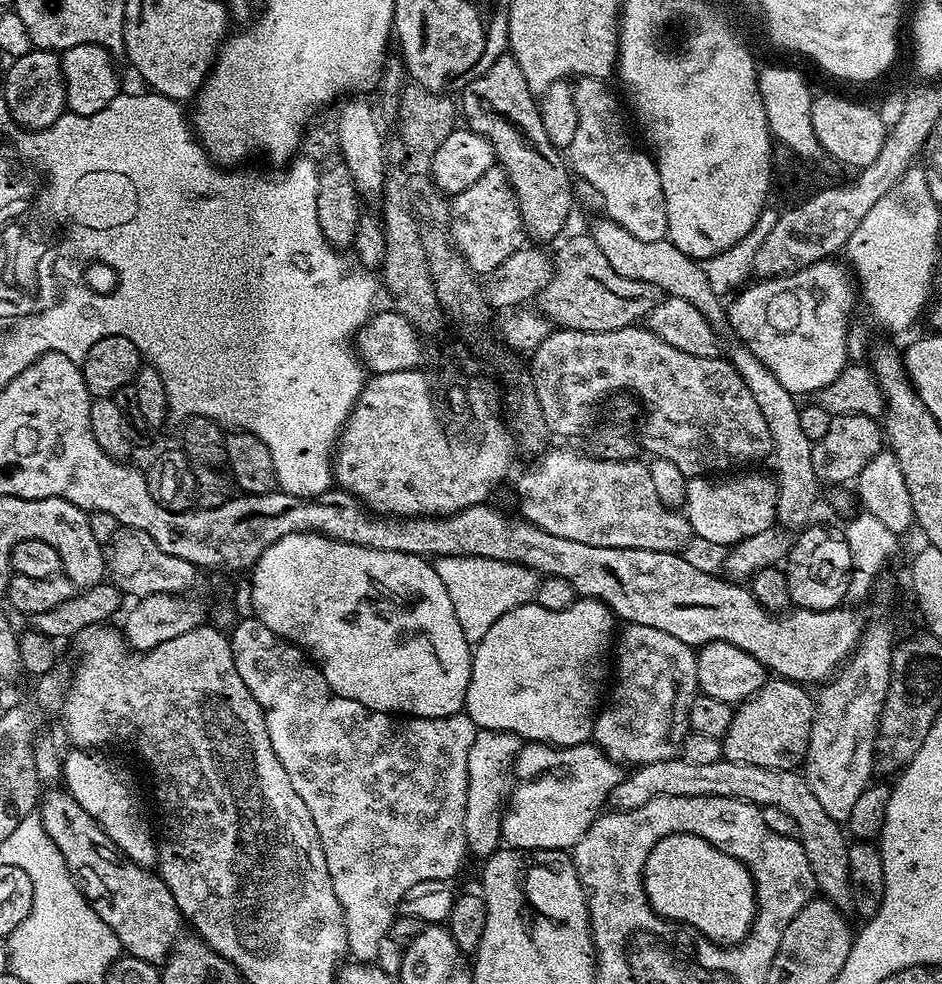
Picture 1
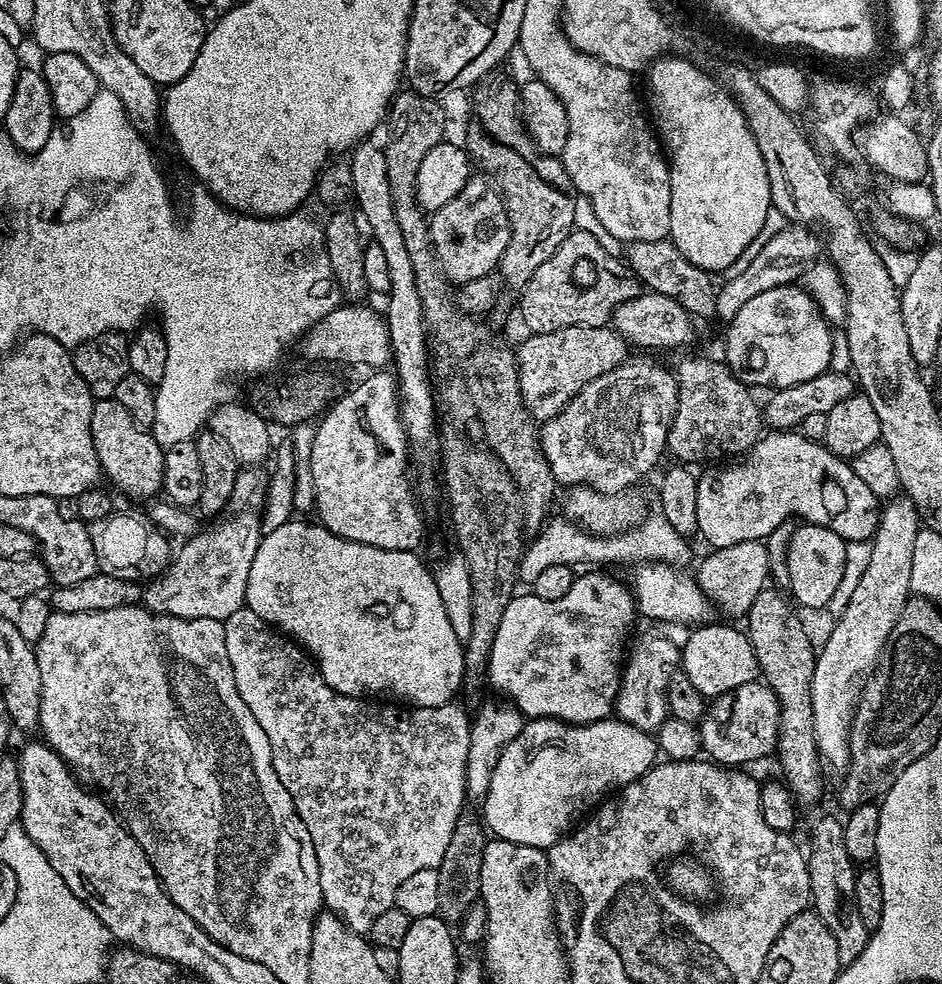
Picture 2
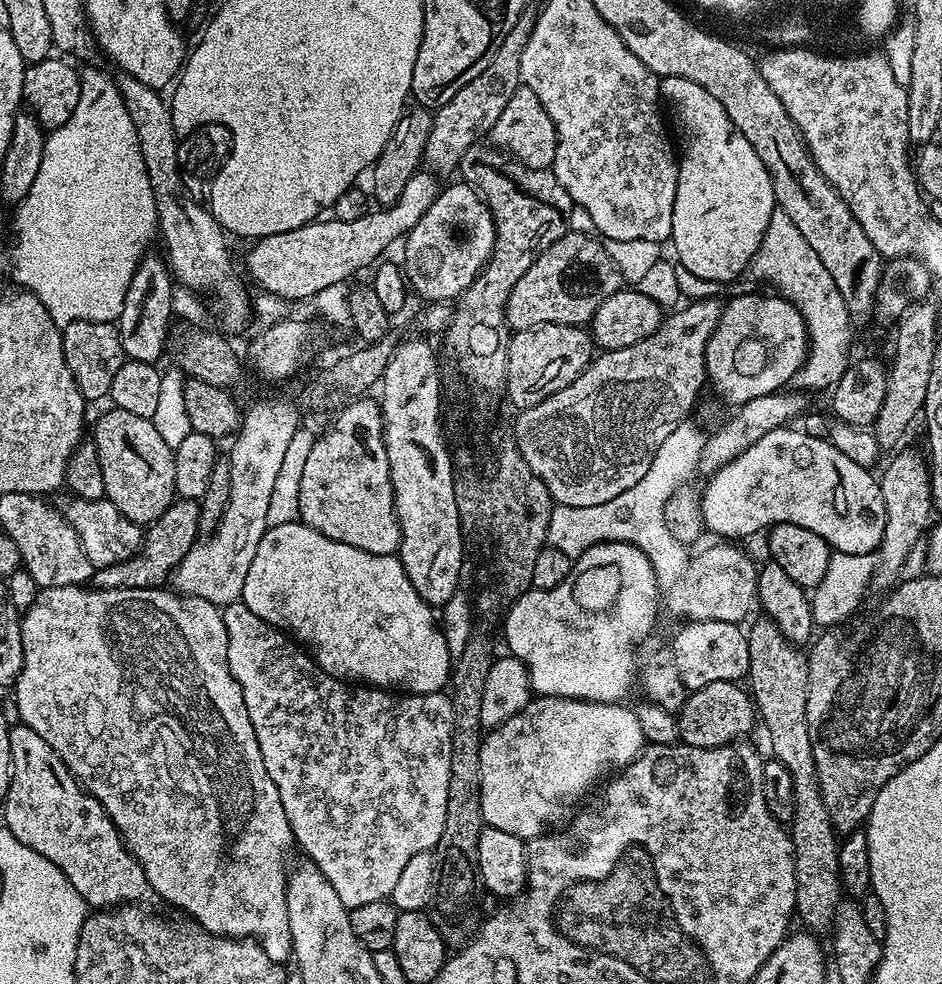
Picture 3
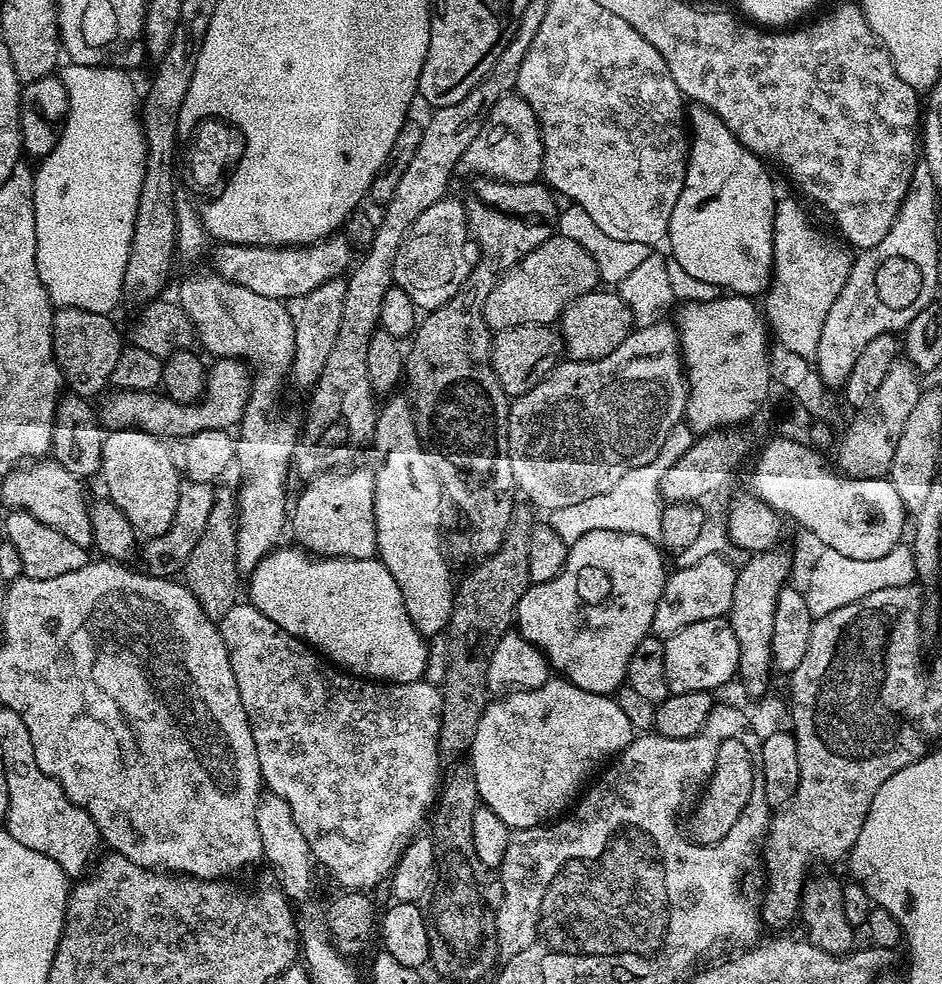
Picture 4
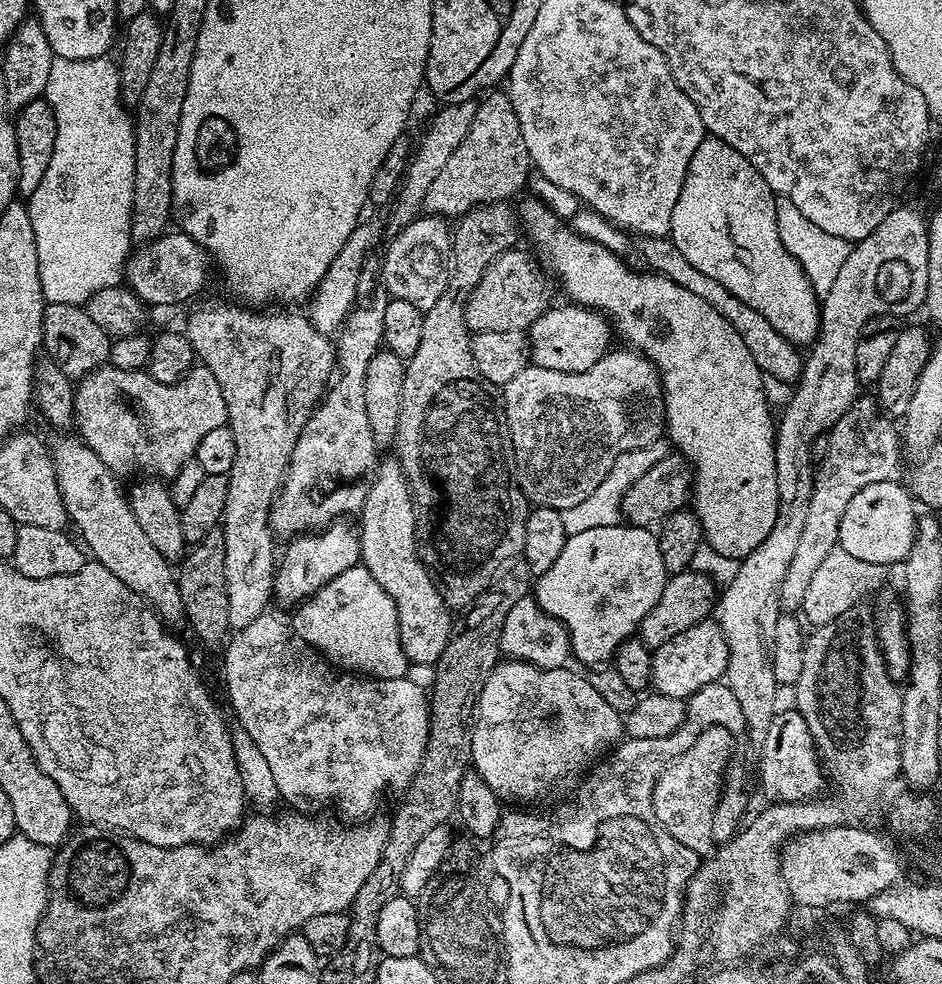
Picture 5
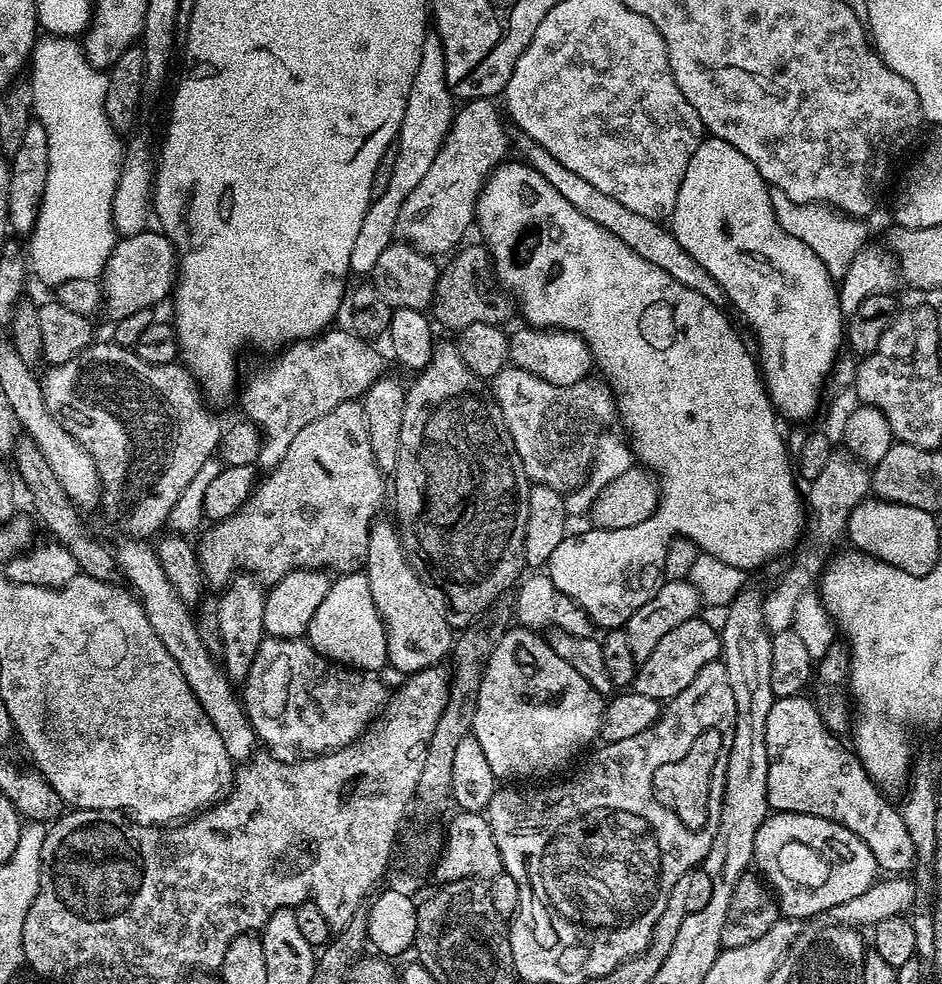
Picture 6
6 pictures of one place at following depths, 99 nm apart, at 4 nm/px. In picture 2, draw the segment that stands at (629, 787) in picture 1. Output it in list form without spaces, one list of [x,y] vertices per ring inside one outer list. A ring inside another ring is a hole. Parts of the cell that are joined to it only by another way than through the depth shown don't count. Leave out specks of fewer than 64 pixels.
[[[820,816],[813,822],[812,849],[807,849],[806,859],[810,870],[811,907],[818,914],[818,918],[826,922],[830,934],[834,934],[841,965],[854,962],[858,954],[866,950],[870,929],[858,914],[858,902],[854,902],[854,882],[858,868],[852,863],[850,854],[846,854],[844,826],[839,819]]]

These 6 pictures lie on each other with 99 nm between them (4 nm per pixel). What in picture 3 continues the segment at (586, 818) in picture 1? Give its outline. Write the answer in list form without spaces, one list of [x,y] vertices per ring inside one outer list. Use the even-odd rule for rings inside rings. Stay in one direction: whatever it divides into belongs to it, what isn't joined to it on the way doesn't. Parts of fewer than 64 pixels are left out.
[[[536,696],[529,700],[523,710],[518,714],[514,714],[514,718],[510,718],[504,724],[491,729],[483,737],[480,746],[480,797],[482,798],[482,818],[484,819],[485,825],[490,828],[497,828],[498,830],[506,830],[506,834],[516,836],[525,842],[545,835],[549,831],[548,824],[556,824],[552,826],[563,825],[581,807],[580,799],[596,783],[599,785],[601,782],[607,781],[609,777],[619,772],[627,764],[634,762],[636,757],[644,751],[646,741],[642,734],[642,726],[638,722],[635,711],[631,707],[624,707],[625,705],[623,703],[602,704],[586,702],[585,700],[574,700],[572,698],[562,698],[561,696]]]

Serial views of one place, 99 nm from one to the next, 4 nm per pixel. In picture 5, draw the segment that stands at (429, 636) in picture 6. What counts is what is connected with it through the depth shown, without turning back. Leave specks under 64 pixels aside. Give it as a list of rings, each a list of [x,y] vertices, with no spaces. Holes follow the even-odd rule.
[[[395,458],[381,459],[376,469],[376,479],[366,494],[366,502],[358,513],[358,531],[360,534],[360,559],[362,567],[374,574],[374,582],[394,598],[394,606],[398,610],[398,630],[402,638],[402,650],[406,654],[409,665],[435,665],[436,660],[446,650],[446,642],[452,633],[454,616],[446,606],[442,594],[429,574],[428,568],[420,561],[420,549],[416,538],[416,506],[412,502],[412,491],[408,489],[408,479],[400,469],[400,461]]]

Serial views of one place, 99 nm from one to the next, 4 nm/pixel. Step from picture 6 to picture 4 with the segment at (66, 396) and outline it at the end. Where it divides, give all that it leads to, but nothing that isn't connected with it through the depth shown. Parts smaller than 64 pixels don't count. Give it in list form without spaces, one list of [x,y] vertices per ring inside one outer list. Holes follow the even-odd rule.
[[[217,359],[216,364],[207,369],[204,382],[204,394],[195,402],[180,404],[159,391],[135,392],[134,390],[113,391],[112,397],[98,412],[103,427],[108,430],[117,428],[136,428],[139,432],[148,432],[152,436],[180,436],[187,438],[207,428],[232,430],[244,417],[244,407],[250,391],[250,368],[243,360]]]

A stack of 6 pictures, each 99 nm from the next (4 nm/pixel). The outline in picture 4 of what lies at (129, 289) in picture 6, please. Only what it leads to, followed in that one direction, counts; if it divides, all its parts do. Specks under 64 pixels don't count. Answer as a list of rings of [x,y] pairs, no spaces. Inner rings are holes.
[[[340,234],[319,240],[317,244],[303,246],[217,243],[211,252],[208,259],[212,262],[211,269],[215,275],[238,286],[246,286],[246,290],[254,294],[262,294],[281,302],[299,301],[306,294],[318,290],[318,286],[322,286],[327,280],[343,277],[354,260],[351,245]]]

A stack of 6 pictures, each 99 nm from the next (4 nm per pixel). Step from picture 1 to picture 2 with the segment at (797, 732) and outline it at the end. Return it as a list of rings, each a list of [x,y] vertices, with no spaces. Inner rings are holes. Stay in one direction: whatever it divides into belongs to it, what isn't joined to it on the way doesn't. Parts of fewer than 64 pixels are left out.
[[[757,678],[738,686],[733,692],[715,697],[707,705],[703,718],[698,722],[700,746],[707,759],[721,766],[748,766],[755,760],[771,757],[776,751],[778,722],[780,721],[780,703],[765,684]]]

